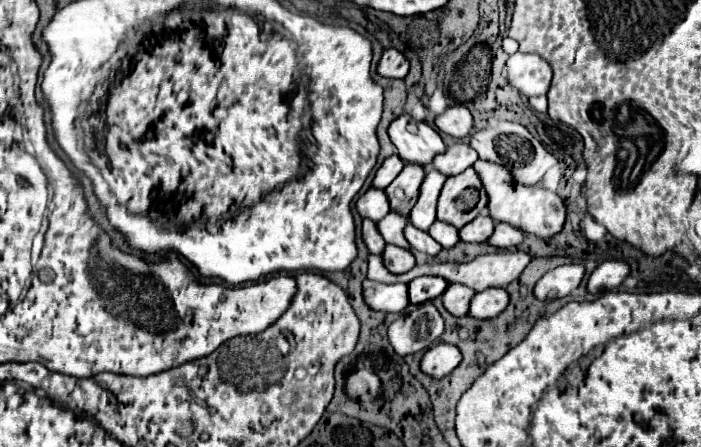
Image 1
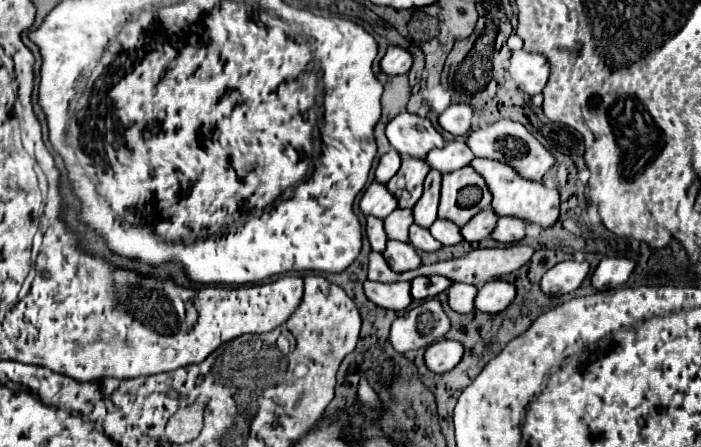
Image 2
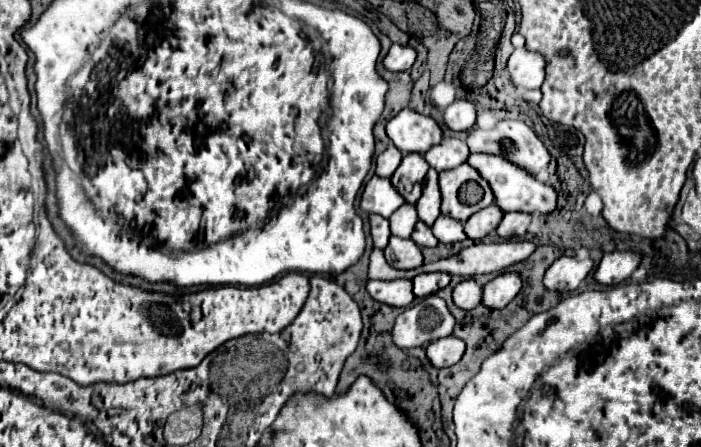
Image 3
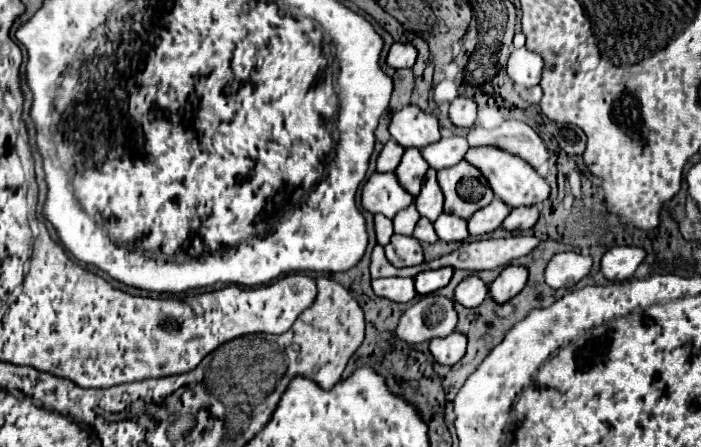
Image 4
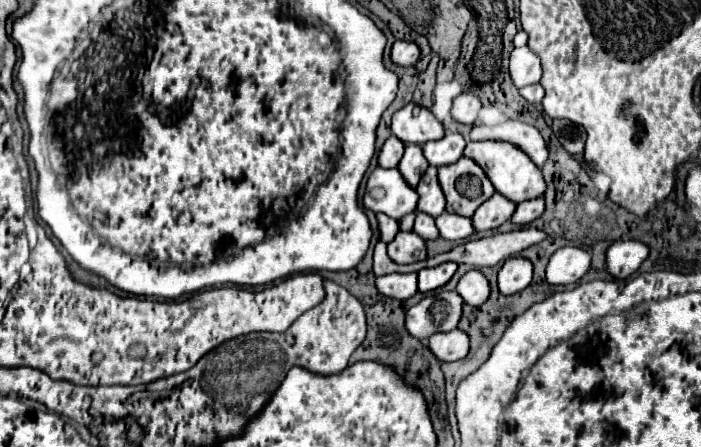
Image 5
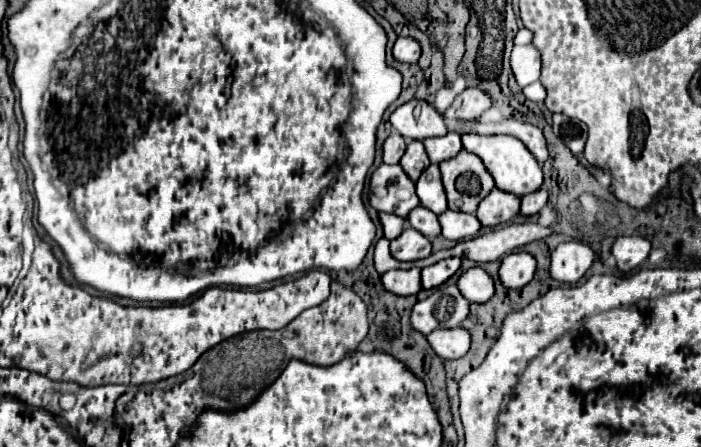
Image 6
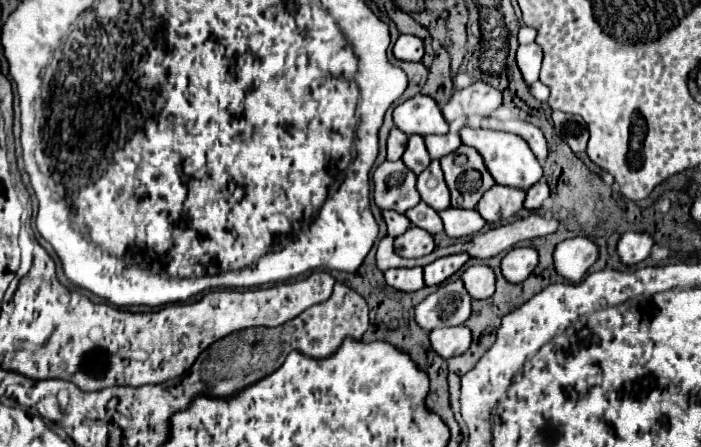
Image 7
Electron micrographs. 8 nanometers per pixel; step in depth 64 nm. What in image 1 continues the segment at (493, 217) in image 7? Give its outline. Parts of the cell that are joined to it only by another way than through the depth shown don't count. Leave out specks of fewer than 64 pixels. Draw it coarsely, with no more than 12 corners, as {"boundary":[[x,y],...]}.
{"boundary":[[476,216],[460,230],[462,242],[486,242],[494,232],[492,216]]}

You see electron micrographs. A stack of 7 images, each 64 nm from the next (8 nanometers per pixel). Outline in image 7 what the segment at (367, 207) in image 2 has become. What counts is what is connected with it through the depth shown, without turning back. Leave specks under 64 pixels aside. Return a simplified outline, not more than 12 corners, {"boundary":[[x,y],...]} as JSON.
{"boundary":[[402,160],[374,170],[374,202],[404,214],[420,202]]}

